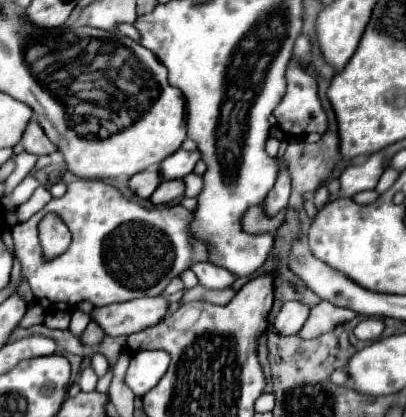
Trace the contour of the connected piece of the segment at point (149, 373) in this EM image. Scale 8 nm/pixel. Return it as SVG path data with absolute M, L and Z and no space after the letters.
M164 350L136 352L126 372L126 386L136 396L144 396L148 390L152 390L158 384L158 380L168 370L168 364L170 364L170 354Z

